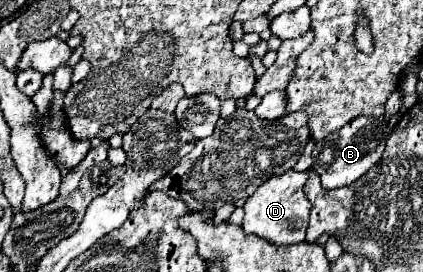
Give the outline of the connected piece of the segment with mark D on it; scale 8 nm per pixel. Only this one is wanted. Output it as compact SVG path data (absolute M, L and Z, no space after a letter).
M292 169L280 177L270 177L268 181L264 181L244 203L242 229L246 233L264 237L276 245L302 243L308 227L308 215L310 215L310 201L302 191L306 179L308 173L298 173Z

